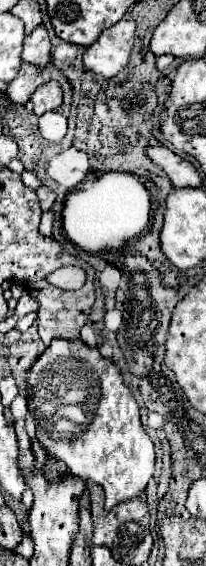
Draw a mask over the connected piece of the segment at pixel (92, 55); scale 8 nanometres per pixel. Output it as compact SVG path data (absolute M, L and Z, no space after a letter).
M120 20L112 28L106 28L100 38L86 48L84 66L104 78L114 78L130 62L134 30L134 20Z

